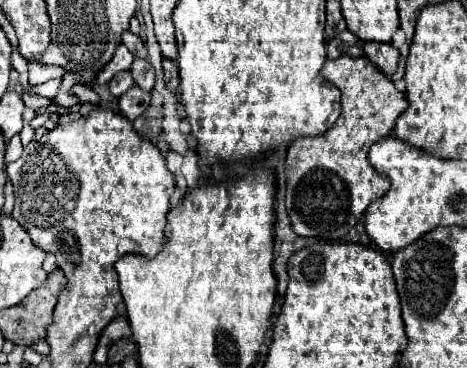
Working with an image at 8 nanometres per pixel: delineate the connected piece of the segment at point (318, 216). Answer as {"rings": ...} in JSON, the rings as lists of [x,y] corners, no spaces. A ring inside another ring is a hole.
{"rings":[[[367,57],[327,59],[321,75],[341,91],[343,111],[337,123],[321,137],[305,137],[289,145],[285,159],[285,207],[299,237],[337,241],[361,221],[369,203],[389,189],[389,181],[369,165],[367,153],[375,141],[393,131],[397,117],[409,103],[405,93],[397,91]]]}

